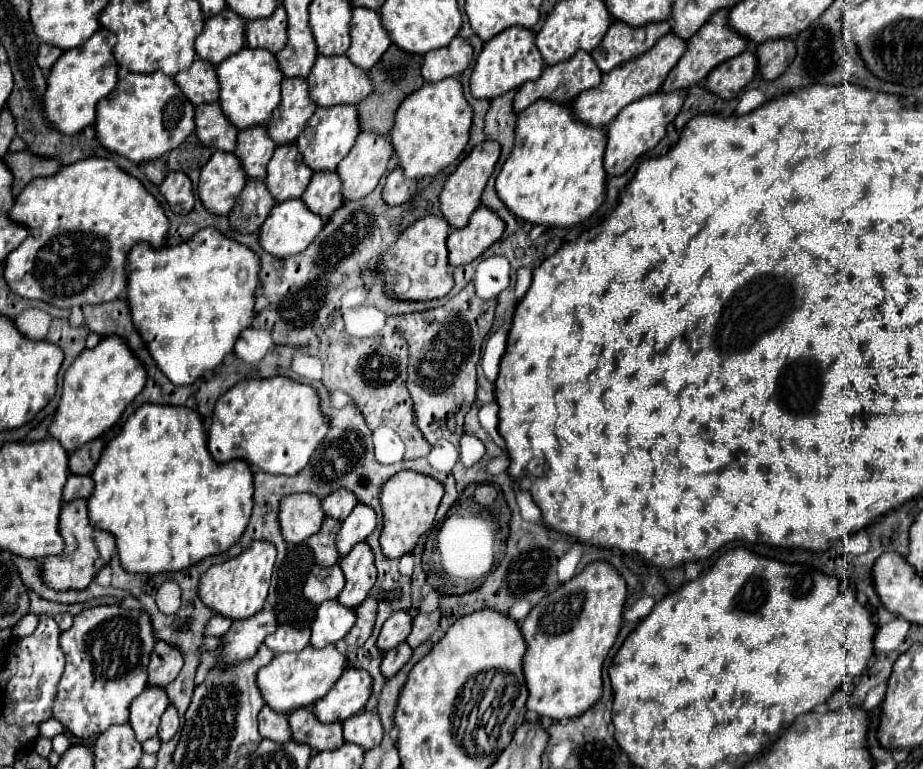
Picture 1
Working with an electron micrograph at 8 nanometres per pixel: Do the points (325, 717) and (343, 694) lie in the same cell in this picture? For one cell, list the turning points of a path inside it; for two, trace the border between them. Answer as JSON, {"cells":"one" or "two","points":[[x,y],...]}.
{"cells":"one","points":[[331,705]]}

